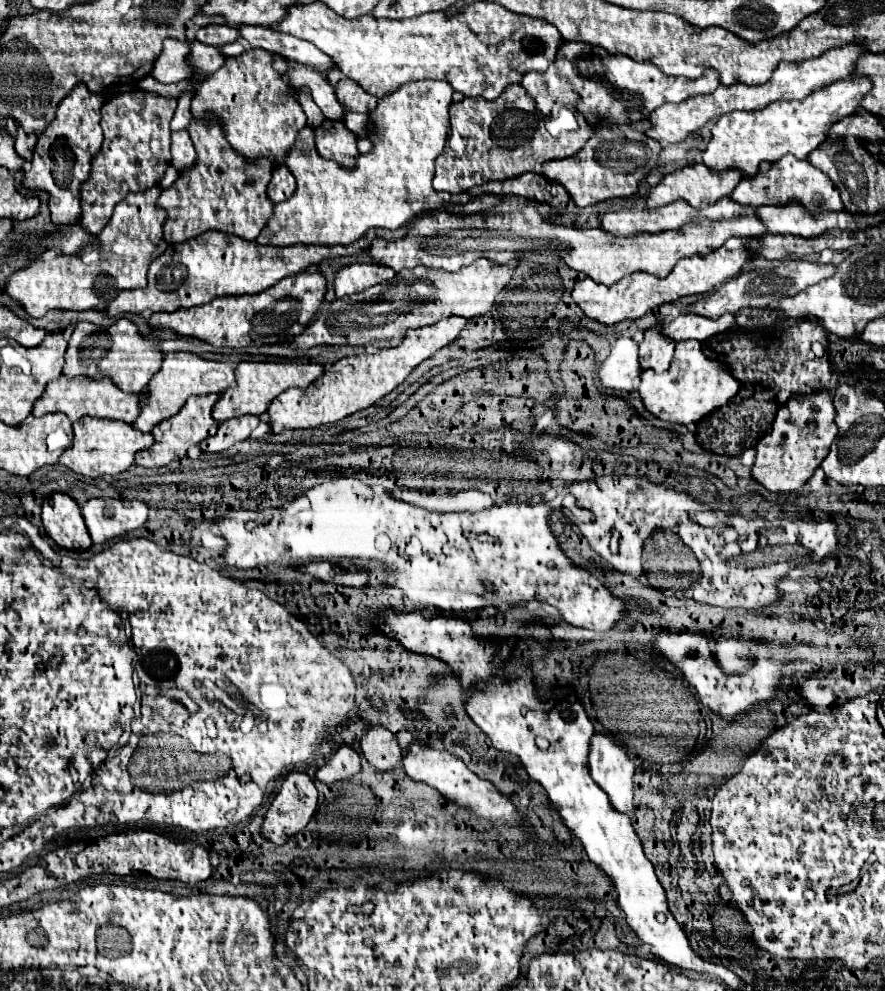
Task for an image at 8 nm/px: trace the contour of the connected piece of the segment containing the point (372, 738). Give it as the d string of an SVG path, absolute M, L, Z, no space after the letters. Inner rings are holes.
M370 726L360 738L360 748L366 760L378 770L392 770L400 764L402 758L398 740L384 726Z

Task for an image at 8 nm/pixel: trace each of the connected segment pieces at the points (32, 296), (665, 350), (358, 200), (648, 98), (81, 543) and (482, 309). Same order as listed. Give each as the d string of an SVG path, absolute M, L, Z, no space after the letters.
M148 188L144 192L132 192L116 206L108 226L100 232L100 246L86 246L80 256L56 256L52 260L34 260L28 268L14 272L6 280L6 294L16 300L32 318L42 318L48 310L104 310L106 302L110 302L120 290L134 290L144 286L146 272L152 258L160 256L166 250L166 242L162 238L162 222L164 210L156 208L154 202L160 196L160 188Z
M648 330L644 332L644 340L640 344L640 368L642 370L654 370L654 372L664 372L670 366L670 360L674 356L672 342L664 342L660 338L660 332Z
M440 80L428 82L408 82L388 94L386 98L378 100L374 112L370 112L368 120L368 138L372 140L372 150L362 154L356 160L354 168L342 168L338 162L324 160L316 154L312 130L306 126L296 134L292 148L288 150L284 164L296 178L296 192L292 198L274 204L274 214L256 238L258 244L264 246L292 246L292 244L352 244L358 238L366 236L370 230L388 228L396 230L410 224L412 218L426 218L426 216L440 216L446 214L450 218L460 218L460 214L452 214L446 210L448 204L466 204L472 200L470 194L452 196L440 194L432 190L432 164L444 142L448 138L448 106L452 104L452 86Z
M564 42L548 70L526 72L520 84L536 100L536 110L544 116L550 116L554 100L564 90L574 90L580 96L578 114L582 114L592 128L600 128L606 124L632 124L646 120L648 114L664 102L682 102L696 94L710 94L720 82L716 82L716 74L712 74L712 70L708 70L708 74L700 80L676 78L662 74L648 62L634 62L624 54L610 54L586 42Z
M62 492L52 494L42 506L42 524L46 534L66 550L88 550L90 534L84 526L80 506Z
M484 258L476 260L478 264L474 264L472 268L462 268L458 272L446 272L446 270L426 270L422 268L422 282L428 282L436 288L436 294L432 298L432 302L424 302L418 304L412 312L408 312L410 316L410 324L406 328L420 328L432 322L438 322L440 318L448 318L448 316L464 316L464 318L476 318L486 314L492 304L494 304L494 296L504 290L506 282L512 278L512 272L516 270L518 260L512 260L510 264L492 264Z

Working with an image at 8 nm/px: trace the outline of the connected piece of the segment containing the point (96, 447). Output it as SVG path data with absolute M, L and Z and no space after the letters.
M80 418L80 422L74 424L72 448L60 456L60 464L70 468L76 474L82 474L88 478L98 478L104 474L116 476L116 474L130 468L136 452L146 450L152 444L154 444L152 434L144 434L144 432L132 428L130 424L104 422L100 418Z

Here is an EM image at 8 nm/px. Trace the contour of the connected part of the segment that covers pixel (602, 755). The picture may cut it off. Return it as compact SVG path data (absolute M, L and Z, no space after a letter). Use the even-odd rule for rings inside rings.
M594 734L590 740L590 776L608 794L612 806L628 816L634 814L634 762L622 746L602 734Z

